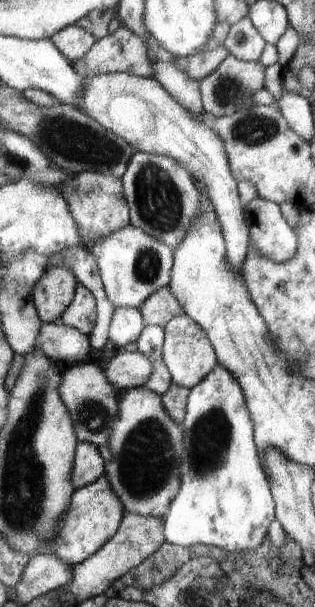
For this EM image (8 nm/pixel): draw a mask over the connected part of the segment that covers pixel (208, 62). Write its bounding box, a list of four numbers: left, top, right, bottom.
[177,46,230,82]

